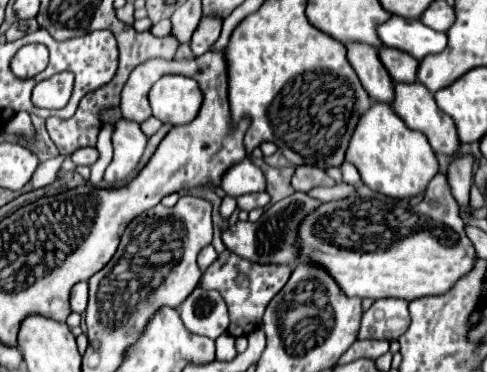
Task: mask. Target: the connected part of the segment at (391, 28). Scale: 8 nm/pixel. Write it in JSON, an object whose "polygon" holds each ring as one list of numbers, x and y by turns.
{"polygon":[[392,16,388,22,380,24,378,36,382,44,404,50,416,60,422,60,428,54,438,54,448,44,446,32,436,32,426,24,422,24,420,20,414,22,414,20,404,20,400,16]]}

